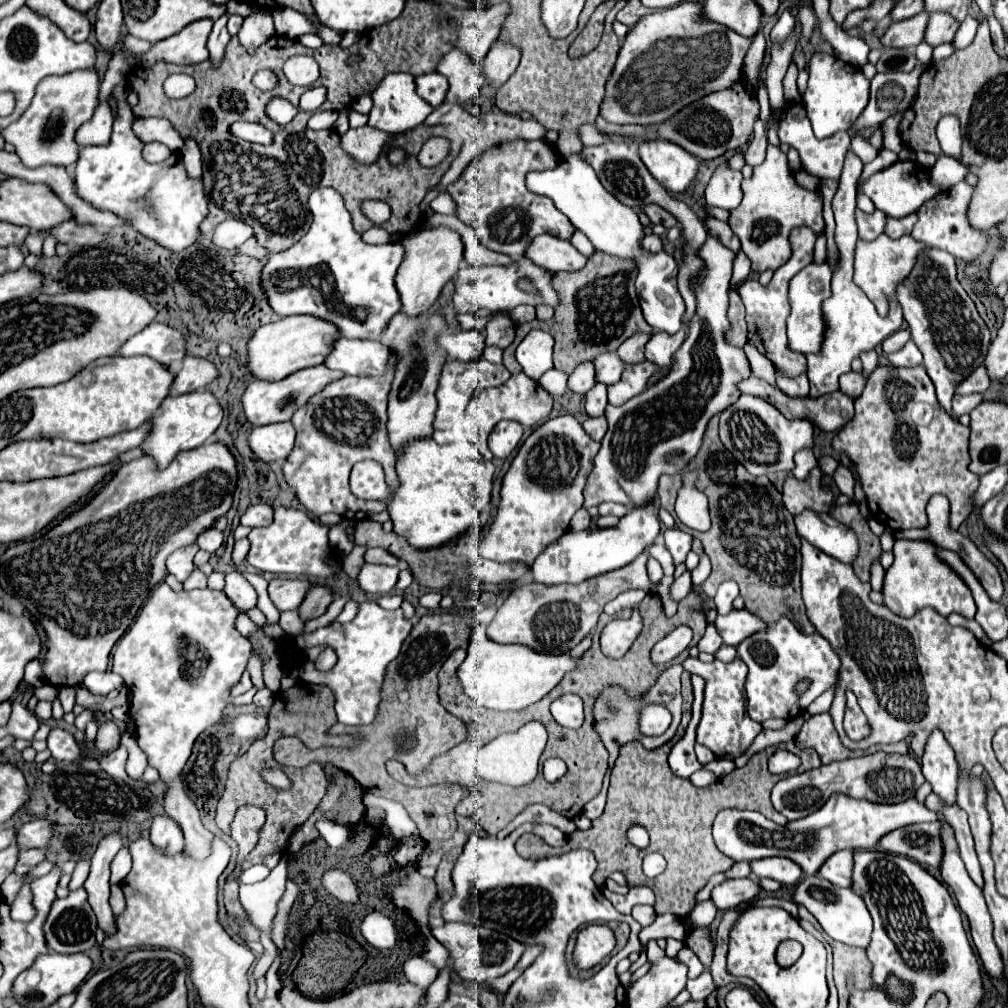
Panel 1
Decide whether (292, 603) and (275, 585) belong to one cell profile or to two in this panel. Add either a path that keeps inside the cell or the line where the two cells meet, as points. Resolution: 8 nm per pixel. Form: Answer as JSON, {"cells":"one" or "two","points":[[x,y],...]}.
{"cells":"one","points":[[276,591]]}

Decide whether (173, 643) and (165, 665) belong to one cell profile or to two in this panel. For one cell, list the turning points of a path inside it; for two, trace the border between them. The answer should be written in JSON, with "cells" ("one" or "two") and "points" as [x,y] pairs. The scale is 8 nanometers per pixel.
{"cells":"one","points":[[168,654]]}

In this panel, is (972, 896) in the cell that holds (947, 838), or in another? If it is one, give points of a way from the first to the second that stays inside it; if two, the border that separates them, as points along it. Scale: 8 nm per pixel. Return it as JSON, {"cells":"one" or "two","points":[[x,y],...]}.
{"cells":"one","points":[[950,867]]}

